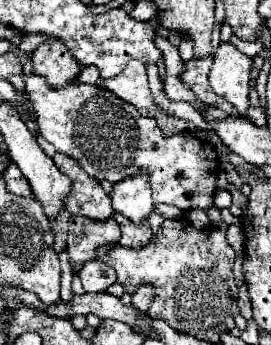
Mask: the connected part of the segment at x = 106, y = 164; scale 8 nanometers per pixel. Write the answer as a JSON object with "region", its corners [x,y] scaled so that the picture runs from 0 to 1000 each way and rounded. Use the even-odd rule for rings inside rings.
{"region":[[[155,220],[92,226],[92,267],[118,272],[111,301],[140,354],[140,383],[207,423],[214,441],[266,452],[295,470],[310,499],[354,522],[406,522],[413,533],[487,510],[539,499],[561,533],[561,574],[568,591],[627,591],[664,609],[716,609],[716,603],[775,603],[790,591],[797,516],[812,496],[804,446],[768,412],[723,400],[701,383],[664,383],[649,394],[605,400],[590,371],[576,365],[568,342],[531,342],[502,325],[502,313],[399,261],[325,243],[258,243],[236,255],[192,261]]]}

